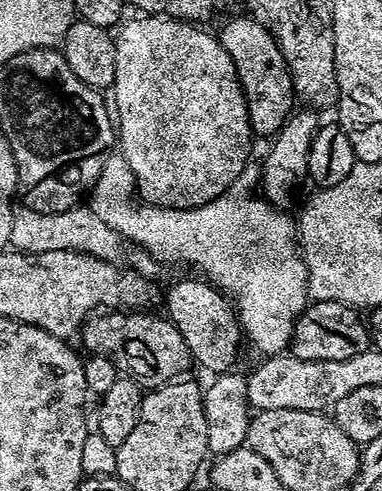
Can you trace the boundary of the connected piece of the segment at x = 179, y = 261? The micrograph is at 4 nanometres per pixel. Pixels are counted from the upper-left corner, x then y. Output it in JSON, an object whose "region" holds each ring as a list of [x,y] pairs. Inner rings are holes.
{"region":[[[120,155],[107,158],[106,168],[98,177],[96,194],[98,205],[96,211],[100,219],[108,223],[108,227],[119,230],[127,242],[139,249],[146,249],[154,256],[155,261],[165,263],[171,261],[174,265],[194,265],[195,274],[204,275],[205,280],[213,283],[223,293],[232,298],[236,306],[242,332],[262,355],[281,354],[289,346],[290,337],[294,333],[294,324],[308,304],[308,286],[306,283],[306,262],[300,256],[296,244],[296,221],[288,214],[281,213],[281,208],[275,207],[259,195],[260,169],[254,163],[247,164],[244,172],[239,175],[216,199],[195,209],[173,209],[150,205],[138,195],[137,188],[132,187],[132,178],[128,163]]]}

